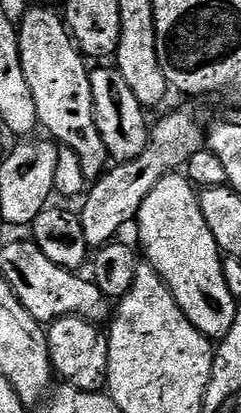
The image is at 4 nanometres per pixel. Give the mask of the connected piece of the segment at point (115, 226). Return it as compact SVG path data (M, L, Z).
M169 112L156 125L149 129L149 141L134 160L123 160L114 163L105 175L84 193L85 205L79 208L83 238L89 243L90 249L96 250L103 244L110 243L113 236L124 224L132 225L137 218L137 211L143 206L143 198L155 190L155 186L164 176L184 169L189 159L202 151L207 136L197 125L197 120L189 112Z

